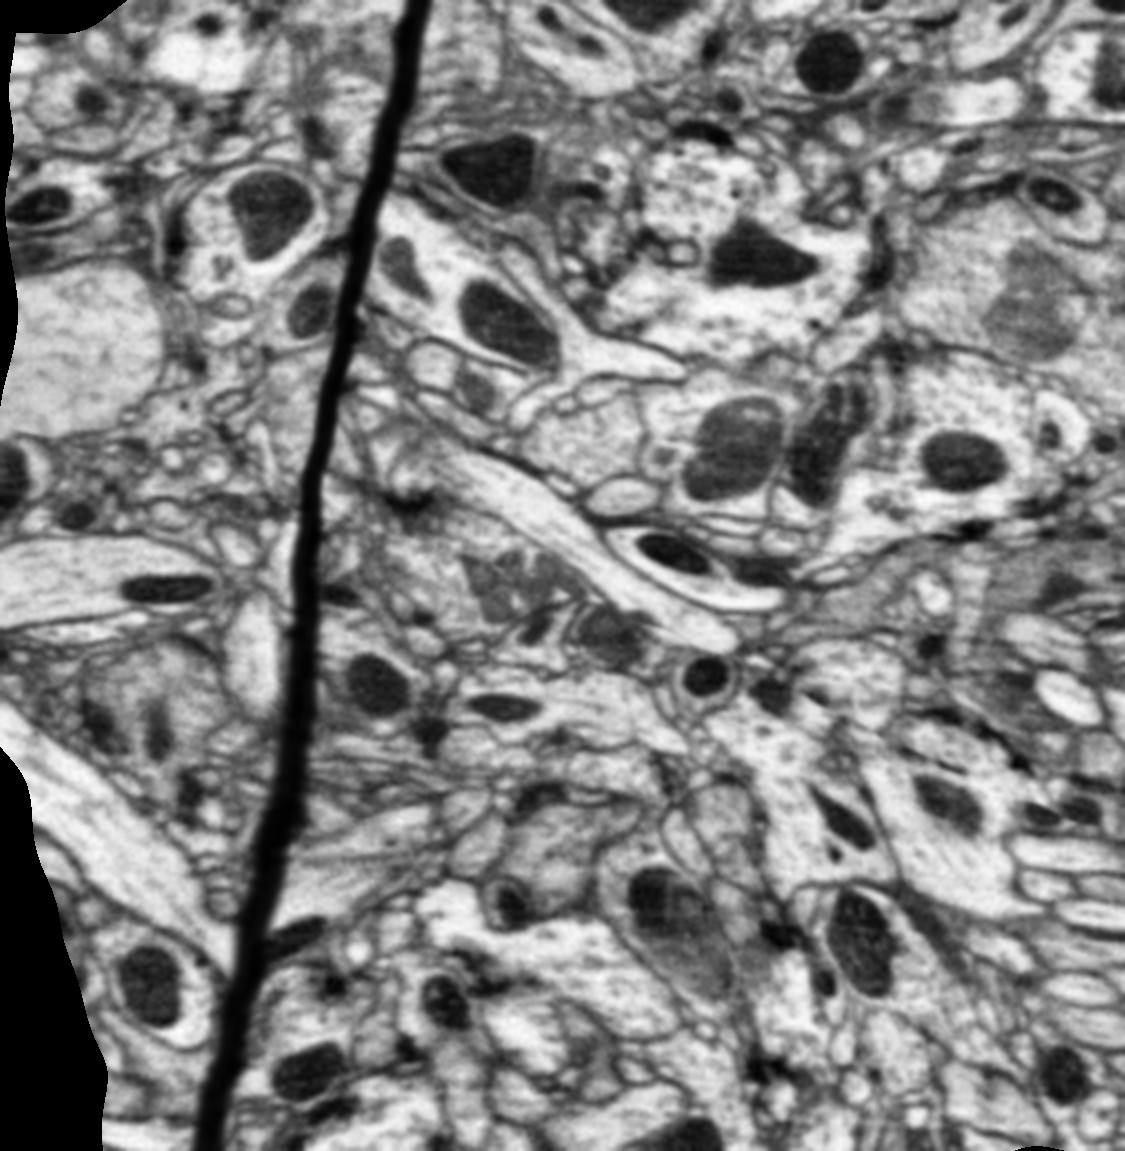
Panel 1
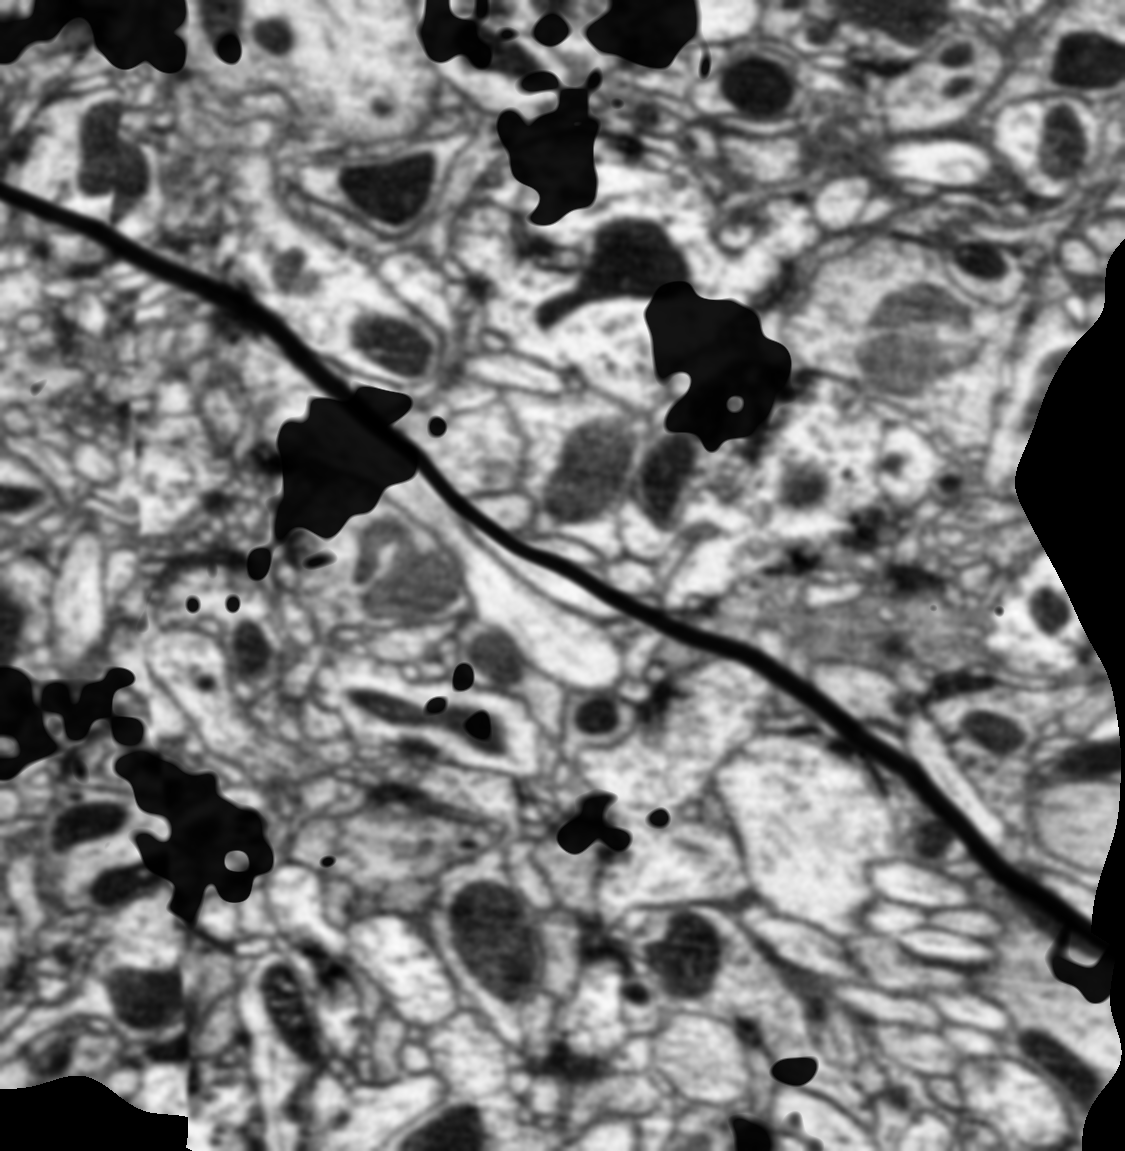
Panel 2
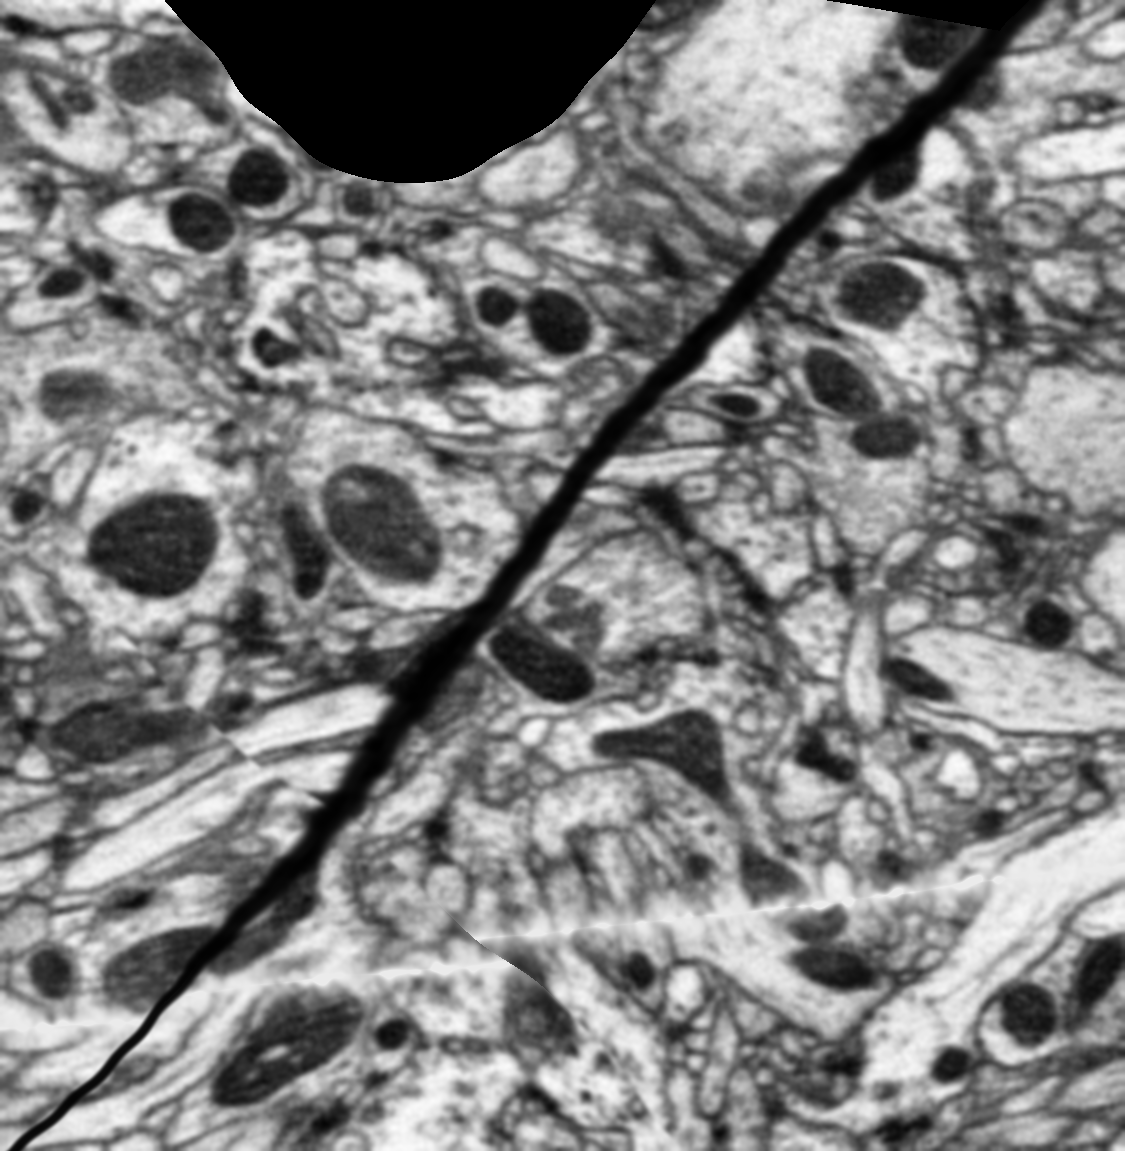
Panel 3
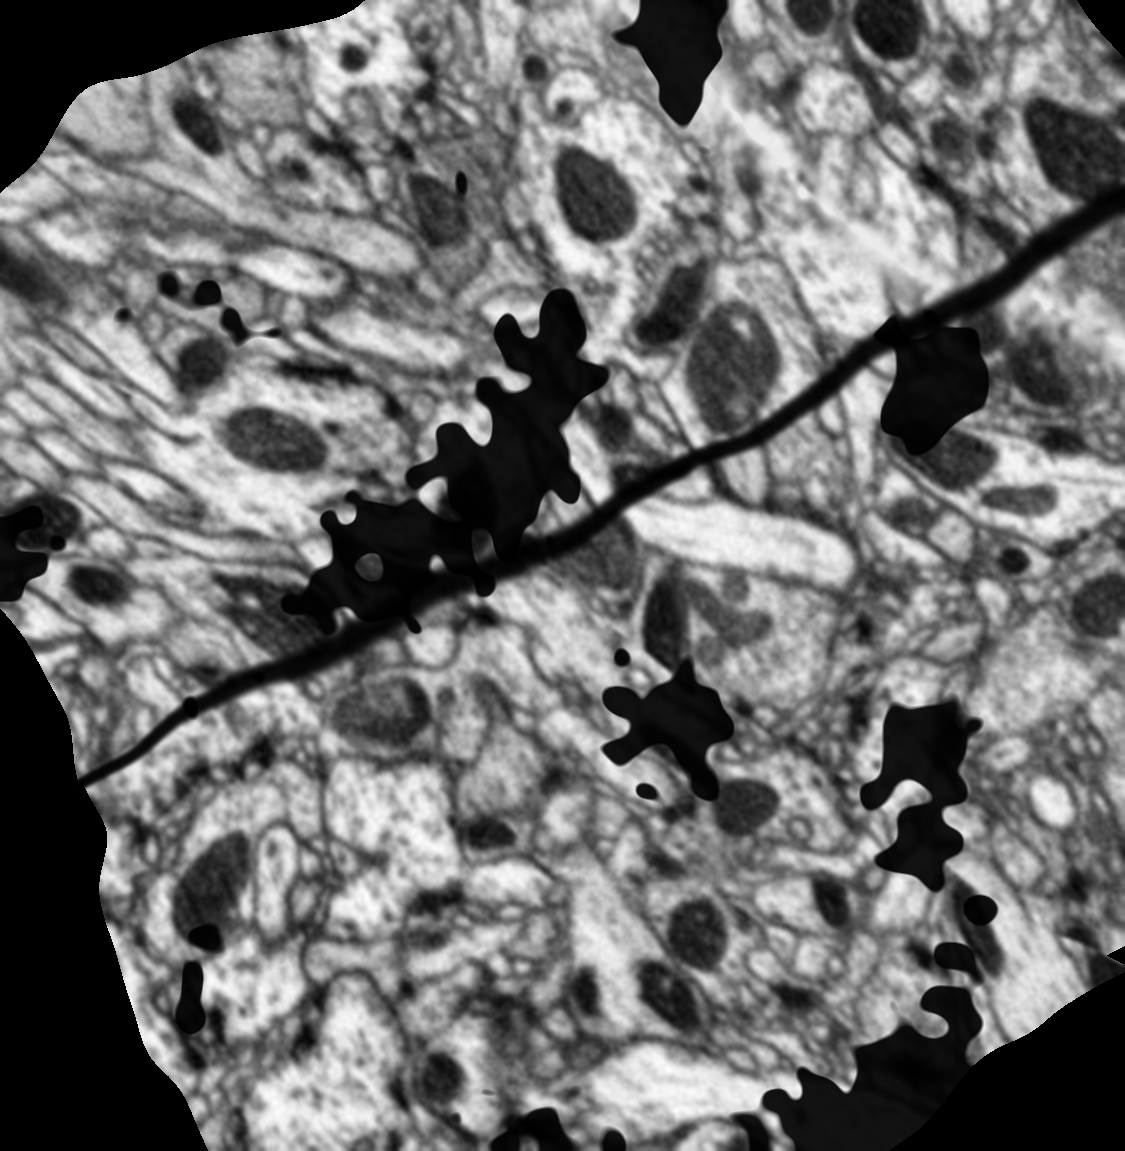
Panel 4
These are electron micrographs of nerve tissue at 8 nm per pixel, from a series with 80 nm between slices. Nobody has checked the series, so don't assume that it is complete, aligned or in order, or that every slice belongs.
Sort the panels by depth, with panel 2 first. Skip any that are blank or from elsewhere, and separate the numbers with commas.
2, 1, 4, 3

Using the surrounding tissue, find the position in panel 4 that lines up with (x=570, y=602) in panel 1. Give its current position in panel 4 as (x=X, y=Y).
(x=656, y=571)

